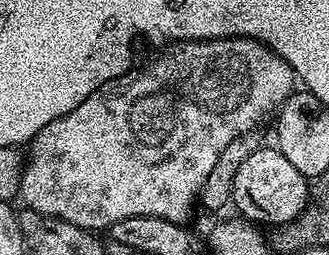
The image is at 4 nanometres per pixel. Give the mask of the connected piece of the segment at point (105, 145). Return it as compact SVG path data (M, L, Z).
M223 37L217 41L178 41L169 44L163 51L157 52L157 55L153 61L148 61L144 66L133 67L128 70L127 73L122 74L118 79L113 81L107 81L102 87L98 87L98 91L94 91L87 97L82 103L78 103L78 107L74 107L74 111L70 111L66 115L62 115L58 119L54 119L54 123L46 123L46 127L42 127L42 131L38 131L38 135L32 138L30 144L26 149L26 160L24 162L24 174L22 175L22 183L20 184L20 191L18 194L19 200L24 200L23 204L29 209L38 211L39 213L45 213L47 217L61 217L66 219L70 223L74 223L78 227L89 231L104 231L108 226L118 223L118 219L130 219L134 215L154 215L158 219L168 219L170 221L177 221L179 223L187 222L188 216L192 213L192 204L197 204L200 196L200 191L203 189L206 179L210 175L210 171L214 171L214 163L218 163L218 155L222 155L222 151L226 151L226 146L230 143L234 143L234 139L238 139L244 133L253 132L257 128L256 124L259 123L263 117L271 118L273 114L279 110L281 104L290 96L292 96L294 90L298 85L298 78L296 72L291 69L286 63L286 59L282 59L274 52L273 49L268 48L260 41L254 41L251 37Z

